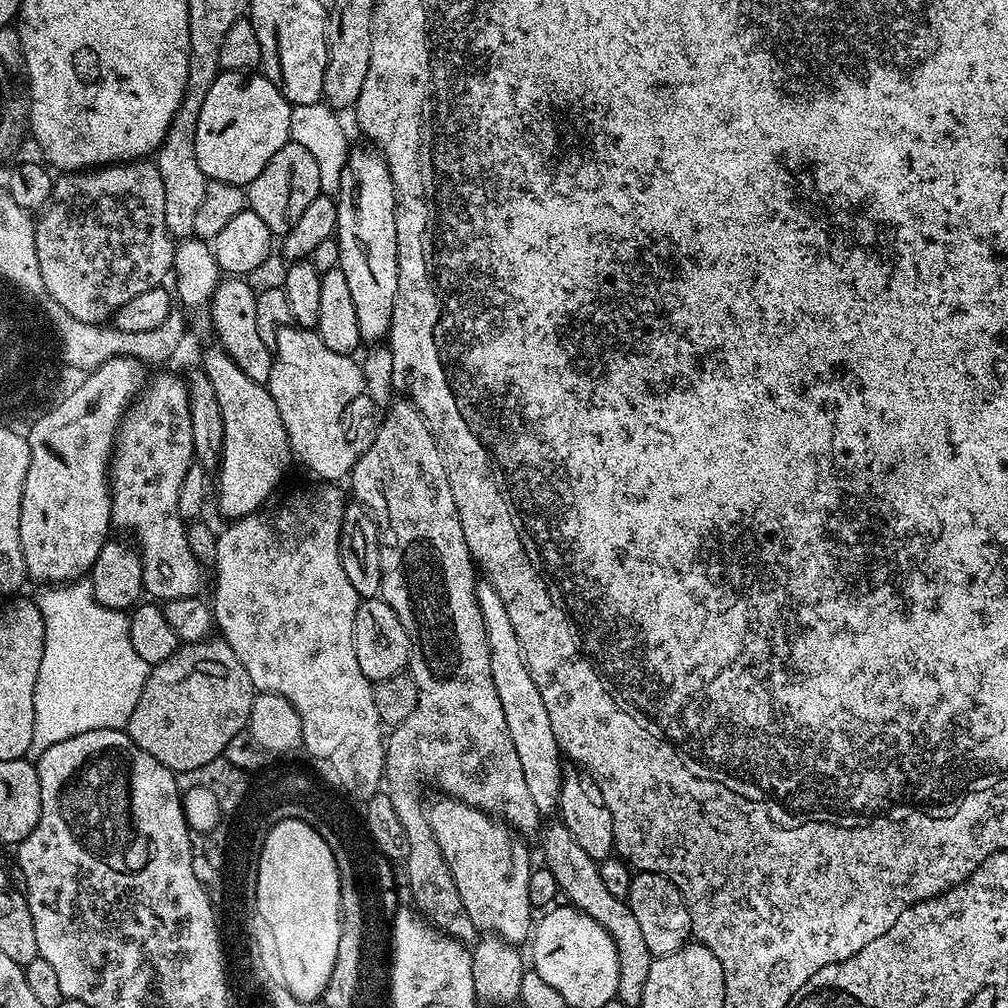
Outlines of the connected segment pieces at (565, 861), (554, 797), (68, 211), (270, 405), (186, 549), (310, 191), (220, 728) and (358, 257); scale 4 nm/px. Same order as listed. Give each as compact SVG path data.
M553 822L548 829L546 828L543 829L544 837L540 840L540 848L544 851L543 867L548 868L550 874L554 874L560 887L560 895L568 900L571 907L594 918L598 926L608 931L618 956L616 999L621 1000L625 1006L639 1006L642 1002L642 990L646 990L646 974L650 974L654 957L642 938L642 929L638 927L630 906L606 891L606 886L602 883L599 863L592 860L590 854L586 854L586 850L578 846L578 842L574 842L570 830L566 830L564 824Z
M487 582L477 583L476 597L478 606L482 610L482 626L486 630L486 642L490 646L490 678L494 678L494 690L498 690L498 702L502 702L502 714L506 714L506 730L510 730L514 750L518 750L518 762L522 762L526 790L530 798L534 798L536 809L541 814L555 813L560 802L562 753L554 738L554 730L550 730L550 714L546 710L546 702L542 702L542 694L538 694L538 686L534 686L534 678L530 678L530 670L526 666L522 646L518 642L518 634L514 634L510 614L506 614L506 606L502 606L502 598L498 598L498 592L494 590L494 586Z
M151 159L105 164L102 168L57 175L52 197L39 213L35 225L44 292L52 295L52 304L62 306L66 314L87 324L111 321L119 308L132 298L138 298L138 294L161 287L173 271L176 244L166 226L166 190L162 190L162 174L158 174Z
M219 346L208 348L204 352L202 371L206 378L210 378L210 386L214 386L214 395L218 397L218 410L222 410L222 454L220 455L220 493L215 493L214 504L225 516L225 521L240 520L243 516L250 515L263 509L269 503L268 495L280 484L288 463L293 463L292 448L288 444L286 426L282 426L282 414L278 414L278 406L274 398L268 393L265 385L254 382L249 378L232 359L225 354Z
M151 377L125 412L114 437L110 487L112 523L136 535L144 590L156 602L196 596L204 580L205 569L194 558L185 521L176 511L178 490L193 462L188 385L181 377Z
M287 143L266 162L262 174L254 178L246 185L247 207L277 237L283 238L290 230L290 226L298 223L298 217L304 213L306 206L314 202L314 198L321 195L320 183L318 182L318 162L314 162L314 154L306 150L306 146L298 146L294 143Z
M223 638L199 640L196 644L181 643L170 658L149 671L142 698L138 706L134 706L134 714L130 714L126 731L139 748L150 754L150 758L162 762L162 766L174 774L196 774L201 768L215 765L223 757L230 738L247 729L250 706L257 694L256 687L250 682L250 674L246 674L246 666L238 662L238 654L230 650Z
M353 147L342 170L340 191L335 193L336 234L340 247L338 267L346 274L350 299L354 302L354 314L358 318L358 334L365 345L375 346L387 337L394 314L394 298L398 294L398 230L396 229L396 187L379 151Z

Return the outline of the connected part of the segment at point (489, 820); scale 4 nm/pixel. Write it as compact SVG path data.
M440 798L436 805L427 809L428 821L432 827L434 838L438 842L438 846L442 850L442 858L448 863L450 874L454 878L454 882L458 886L458 898L462 898L462 906L464 907L464 915L467 923L471 927L479 930L484 934L491 934L502 938L507 944L515 944L517 946L523 945L529 939L530 933L534 928L534 909L530 902L530 874L534 867L534 861L528 857L528 848L523 844L521 833L511 829L503 820L489 816L487 812L483 812L480 808L471 808L469 804L463 804L461 800L453 800L451 798Z

